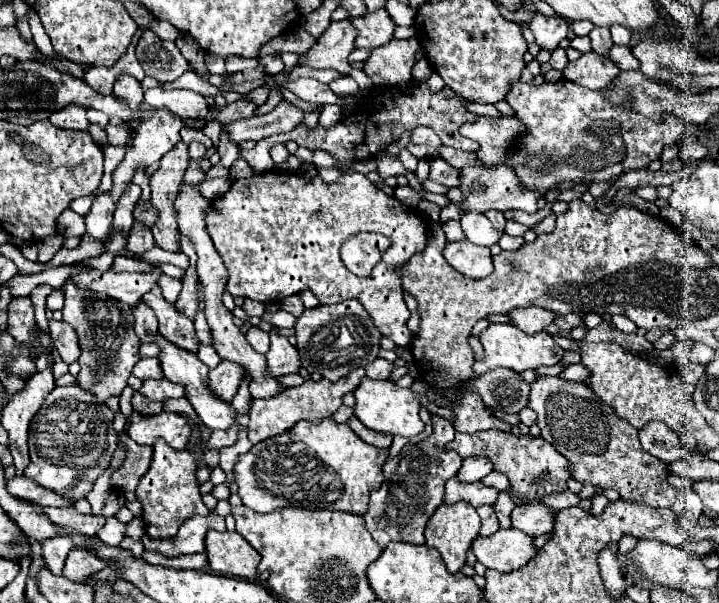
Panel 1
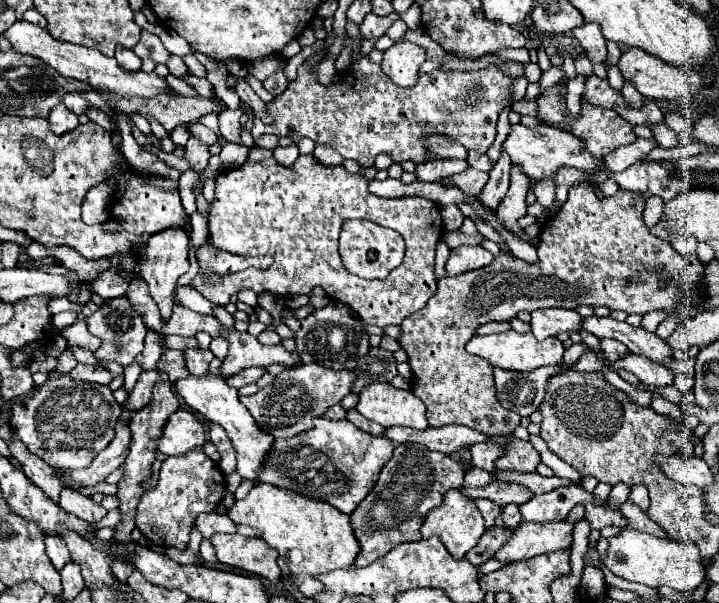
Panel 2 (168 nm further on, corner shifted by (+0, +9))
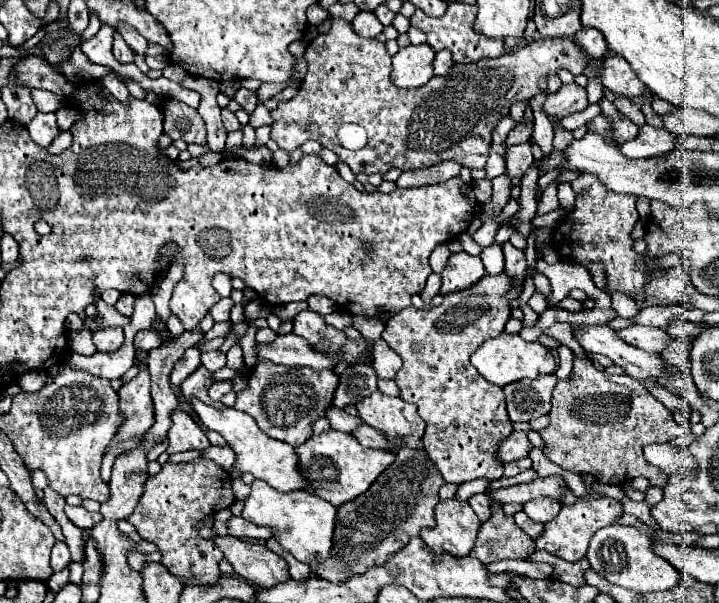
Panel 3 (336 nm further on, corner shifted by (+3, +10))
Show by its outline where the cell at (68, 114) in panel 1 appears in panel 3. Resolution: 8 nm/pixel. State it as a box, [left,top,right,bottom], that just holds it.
[26,112,60,148]

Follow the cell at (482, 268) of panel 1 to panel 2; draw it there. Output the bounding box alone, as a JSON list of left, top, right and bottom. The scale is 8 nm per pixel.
[447,245,493,275]

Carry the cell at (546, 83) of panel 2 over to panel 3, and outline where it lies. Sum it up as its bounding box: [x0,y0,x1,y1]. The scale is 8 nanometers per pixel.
[508,122,534,146]

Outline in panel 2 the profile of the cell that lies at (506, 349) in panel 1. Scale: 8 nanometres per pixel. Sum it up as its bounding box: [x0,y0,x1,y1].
[467,329,563,371]

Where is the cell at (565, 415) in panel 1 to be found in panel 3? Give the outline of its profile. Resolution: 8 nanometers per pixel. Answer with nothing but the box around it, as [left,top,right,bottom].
[540,358,695,488]

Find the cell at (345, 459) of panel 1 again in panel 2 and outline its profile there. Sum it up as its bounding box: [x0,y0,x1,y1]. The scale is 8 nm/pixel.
[257,419,395,513]

